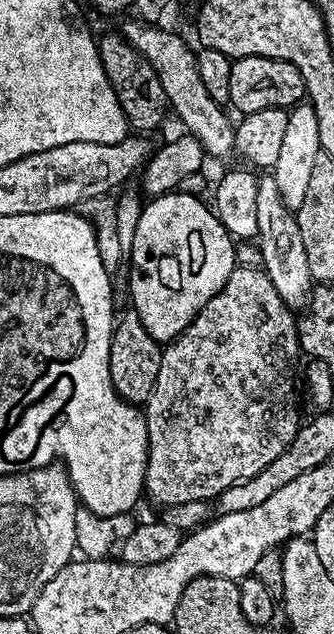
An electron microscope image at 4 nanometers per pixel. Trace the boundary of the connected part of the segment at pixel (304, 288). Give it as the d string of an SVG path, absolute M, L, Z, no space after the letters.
M259 176L257 183L256 244L258 244L258 253L262 256L261 268L265 269L268 279L272 279L272 287L276 287L276 295L284 299L289 309L305 310L312 296L312 278L308 271L308 251L304 251L304 239L300 239L298 218L284 203L284 199L280 199L280 191L276 187L273 176Z

